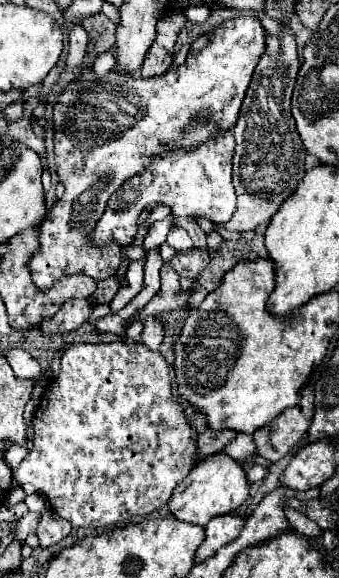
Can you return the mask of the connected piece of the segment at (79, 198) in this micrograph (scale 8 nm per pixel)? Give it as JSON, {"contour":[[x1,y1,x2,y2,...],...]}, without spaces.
{"contour":[[239,16,239,18,233,18,233,20,227,20,223,22,221,26,217,26,215,30,211,30,209,34,203,34,199,36,191,48,189,48,189,54,187,54,187,60,185,64,181,64,179,68,175,70,169,70,167,74,163,76,157,76,157,78,123,78,119,74,105,74,101,78,93,78,93,72,85,72,85,76,81,76,77,82,71,82,61,96,57,96,55,100,55,112,53,112,53,142,55,142,55,166,57,166,57,176,59,180,65,184,65,194,53,204,53,208,47,212,41,228,39,228,39,250,31,256,31,260,27,262,29,266,29,272,31,272,31,280,33,284,39,288,39,290,49,290,55,280,63,278,63,276,69,276,69,274,89,274,93,280,105,280,109,276,115,276,117,268,119,268,119,262,121,262,121,246,117,242,109,242,105,246,93,246,91,244,91,232,95,230,101,214,105,212,105,206,107,206,107,200,111,198,111,194,121,186,121,182,125,182,125,178,129,178,129,174,137,174,137,170,141,170,141,166,145,166,145,158,147,156,153,156,155,152,161,152,161,146,195,146,197,142,205,142,205,138,209,138,211,134,217,134,217,130,227,130,231,128,235,122,237,122,237,114,239,114,239,108,241,108,241,102,243,102,243,96,245,96,245,90,251,82,251,76,253,76,253,70,261,58,261,54,265,52,267,44,265,44,265,28,263,24,259,22,259,18,251,16]]}

